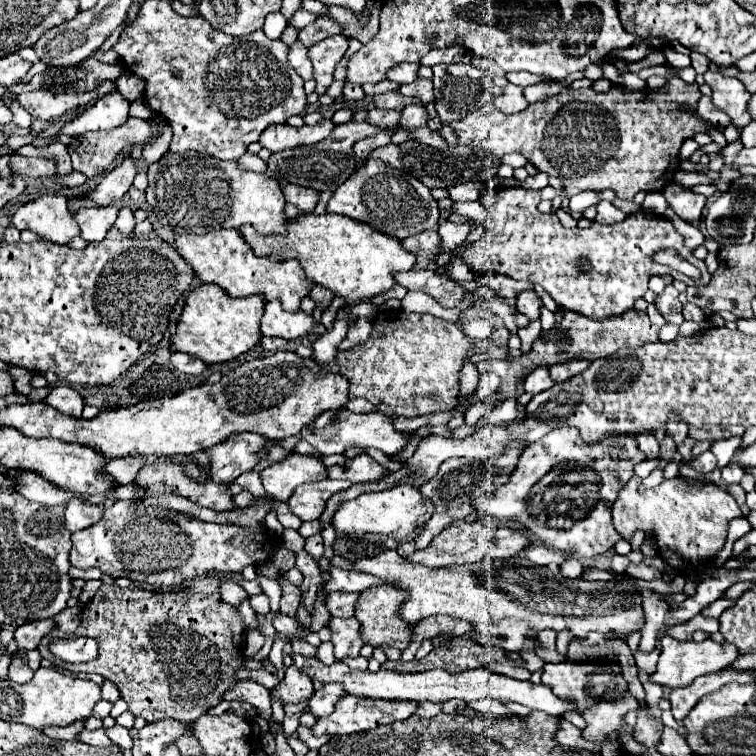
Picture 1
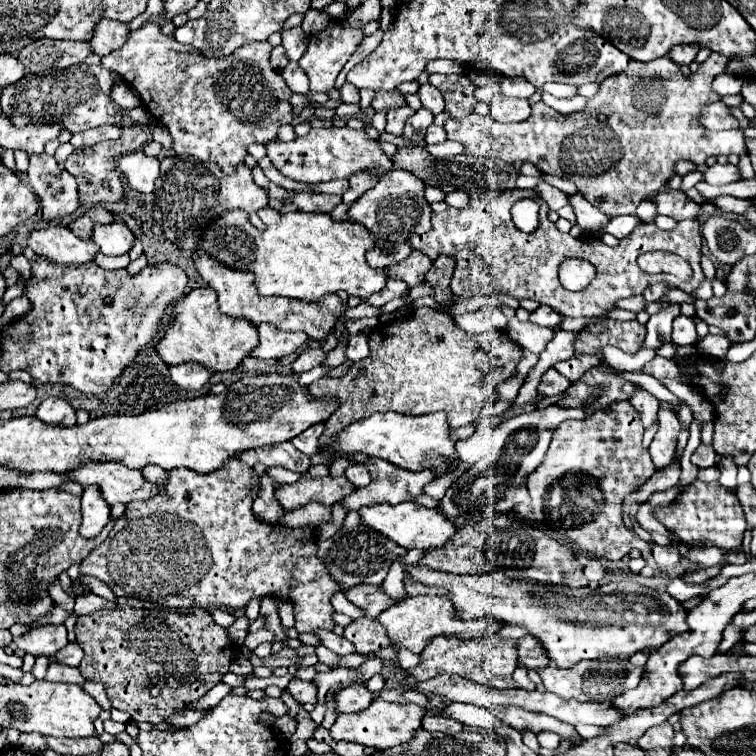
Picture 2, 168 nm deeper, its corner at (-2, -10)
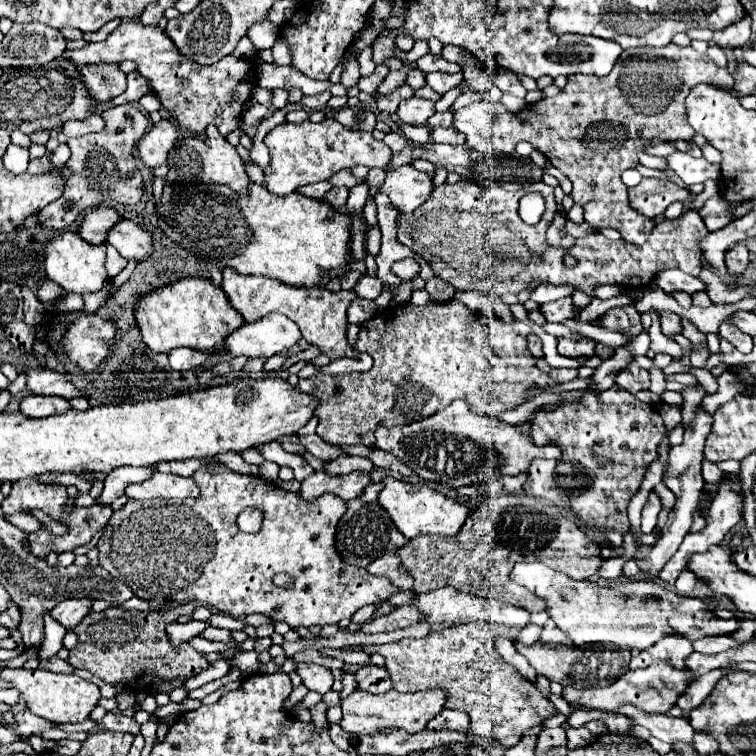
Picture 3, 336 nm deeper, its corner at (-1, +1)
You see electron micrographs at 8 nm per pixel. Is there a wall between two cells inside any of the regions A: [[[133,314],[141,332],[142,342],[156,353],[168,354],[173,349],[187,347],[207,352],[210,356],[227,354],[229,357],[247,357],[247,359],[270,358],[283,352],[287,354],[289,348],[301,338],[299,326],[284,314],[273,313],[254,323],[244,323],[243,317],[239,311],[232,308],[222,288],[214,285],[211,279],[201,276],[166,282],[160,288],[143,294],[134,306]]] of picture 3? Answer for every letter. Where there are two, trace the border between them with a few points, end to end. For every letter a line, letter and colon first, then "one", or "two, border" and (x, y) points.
A: two, border (243, 322), (224, 340), (222, 345), (226, 353)

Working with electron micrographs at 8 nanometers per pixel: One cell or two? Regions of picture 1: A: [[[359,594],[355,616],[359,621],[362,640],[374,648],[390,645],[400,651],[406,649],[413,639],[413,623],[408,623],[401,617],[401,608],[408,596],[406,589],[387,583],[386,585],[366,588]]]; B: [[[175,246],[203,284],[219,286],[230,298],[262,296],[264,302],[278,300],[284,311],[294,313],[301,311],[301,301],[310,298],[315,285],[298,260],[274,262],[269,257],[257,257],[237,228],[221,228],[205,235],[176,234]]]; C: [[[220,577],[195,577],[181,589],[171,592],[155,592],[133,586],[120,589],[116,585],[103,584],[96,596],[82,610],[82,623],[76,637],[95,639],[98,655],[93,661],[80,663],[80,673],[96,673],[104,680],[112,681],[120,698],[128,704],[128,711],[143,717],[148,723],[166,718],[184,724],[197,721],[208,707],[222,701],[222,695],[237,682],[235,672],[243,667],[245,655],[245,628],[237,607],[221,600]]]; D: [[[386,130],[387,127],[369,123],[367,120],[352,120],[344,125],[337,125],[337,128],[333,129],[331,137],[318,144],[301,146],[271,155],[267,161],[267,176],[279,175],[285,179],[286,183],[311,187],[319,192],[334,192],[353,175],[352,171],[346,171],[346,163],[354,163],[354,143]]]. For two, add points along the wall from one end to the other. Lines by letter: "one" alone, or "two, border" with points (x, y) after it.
A: one
B: one
C: one
D: one

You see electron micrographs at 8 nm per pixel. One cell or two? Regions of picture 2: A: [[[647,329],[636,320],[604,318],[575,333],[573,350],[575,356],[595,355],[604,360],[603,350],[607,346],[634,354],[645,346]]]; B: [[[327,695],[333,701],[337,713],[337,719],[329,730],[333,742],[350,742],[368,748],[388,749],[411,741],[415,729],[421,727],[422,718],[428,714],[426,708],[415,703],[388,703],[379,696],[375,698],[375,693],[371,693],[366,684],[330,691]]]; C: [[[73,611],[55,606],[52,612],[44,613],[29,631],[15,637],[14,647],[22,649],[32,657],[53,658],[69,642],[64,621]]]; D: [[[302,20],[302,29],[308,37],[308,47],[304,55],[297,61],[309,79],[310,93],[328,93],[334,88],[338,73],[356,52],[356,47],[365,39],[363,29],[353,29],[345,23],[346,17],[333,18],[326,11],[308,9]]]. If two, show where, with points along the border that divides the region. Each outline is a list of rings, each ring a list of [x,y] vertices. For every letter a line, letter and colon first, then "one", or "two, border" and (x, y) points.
A: one
B: two, border (374, 697), (367, 706), (357, 712), (337, 715)
C: two, border (62, 624), (47, 623), (32, 627)
D: two, border (333, 18), (323, 30), (317, 30), (307, 36)

